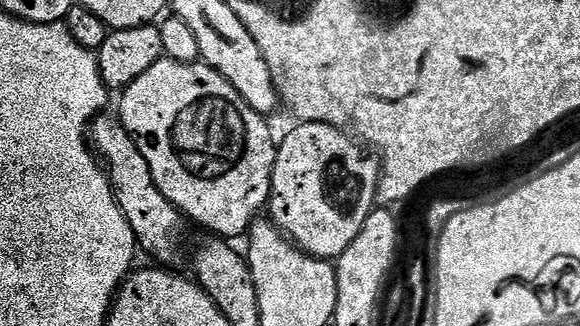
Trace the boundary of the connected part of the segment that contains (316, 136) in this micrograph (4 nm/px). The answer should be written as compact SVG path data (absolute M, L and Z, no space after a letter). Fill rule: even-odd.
M300 122L295 126L297 128L290 129L276 149L272 195L268 197L266 212L272 223L296 247L317 256L319 260L332 262L344 253L354 238L358 238L358 230L362 230L366 218L377 207L382 164L379 159L367 160L365 149L339 128L318 122Z

